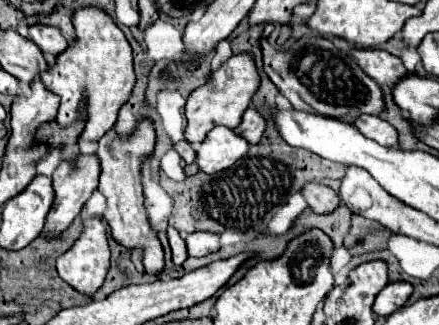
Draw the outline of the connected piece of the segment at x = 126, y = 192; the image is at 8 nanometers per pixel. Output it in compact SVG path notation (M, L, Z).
M143 120L135 134L129 140L119 140L115 136L115 132L107 132L101 140L99 140L99 150L97 156L101 160L101 176L99 176L99 192L105 194L107 198L107 208L103 212L103 218L109 222L111 226L111 234L117 242L121 242L125 248L133 250L137 246L143 248L143 268L147 274L157 274L159 270L163 270L163 248L157 240L157 234L151 230L149 222L147 222L147 214L145 214L145 206L143 206L143 188L141 188L141 174L139 174L139 164L143 156L149 156L153 152L153 144L155 144L155 130L151 126L149 120Z

